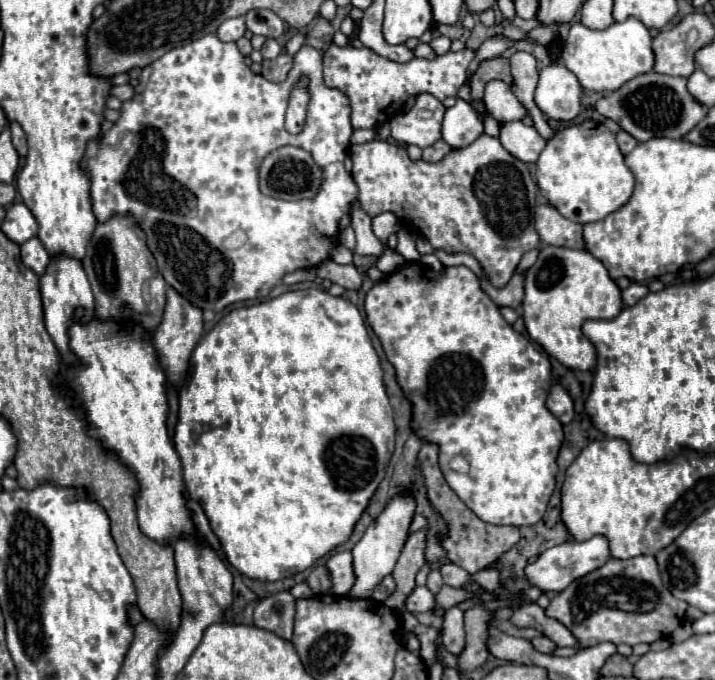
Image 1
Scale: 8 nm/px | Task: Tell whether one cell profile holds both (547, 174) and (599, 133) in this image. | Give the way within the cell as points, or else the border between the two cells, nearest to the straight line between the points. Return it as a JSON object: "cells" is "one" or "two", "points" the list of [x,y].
{"cells":"one","points":[[579,168]]}

